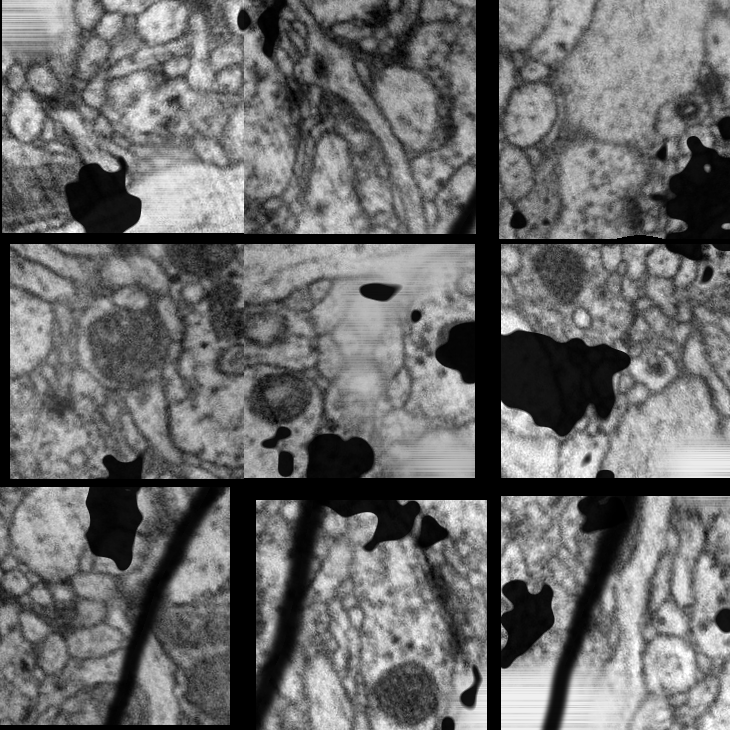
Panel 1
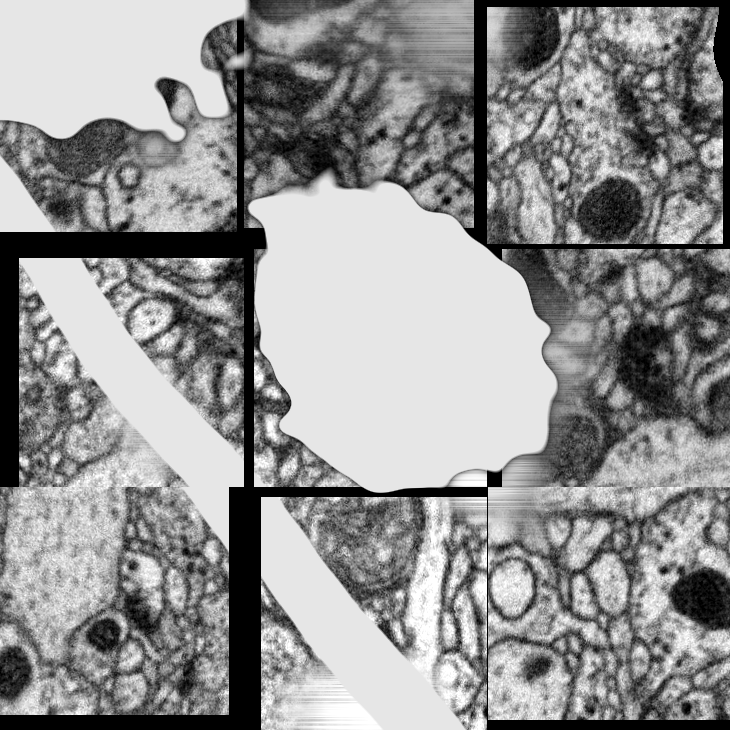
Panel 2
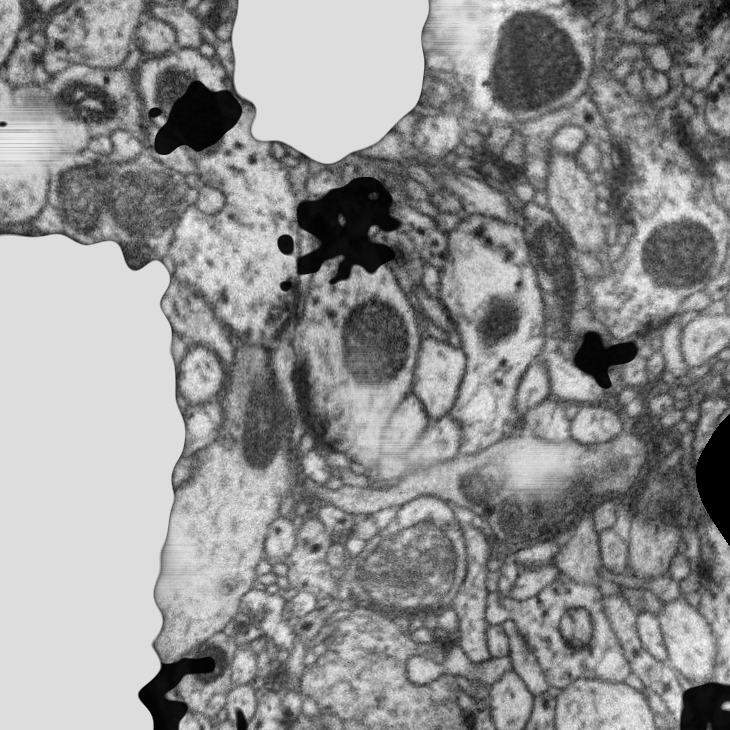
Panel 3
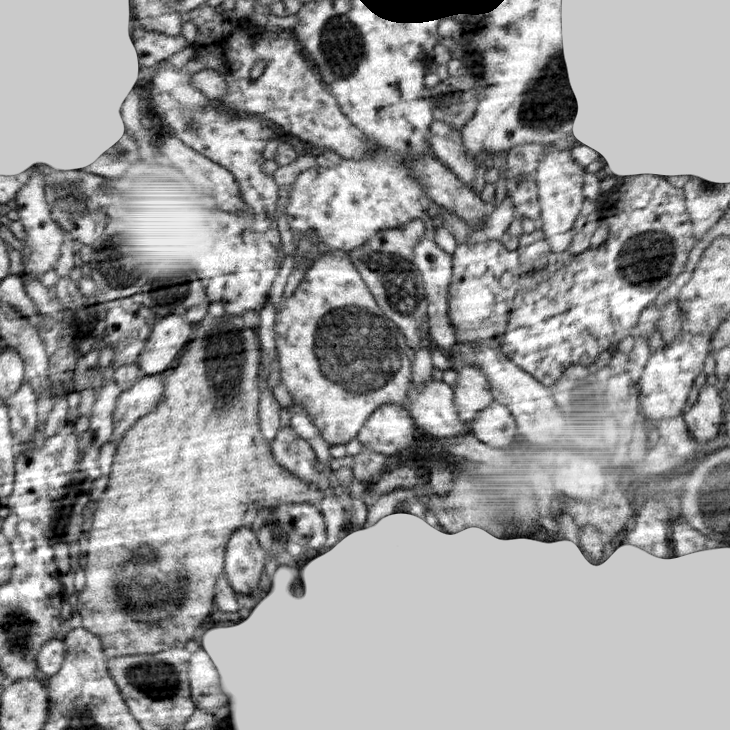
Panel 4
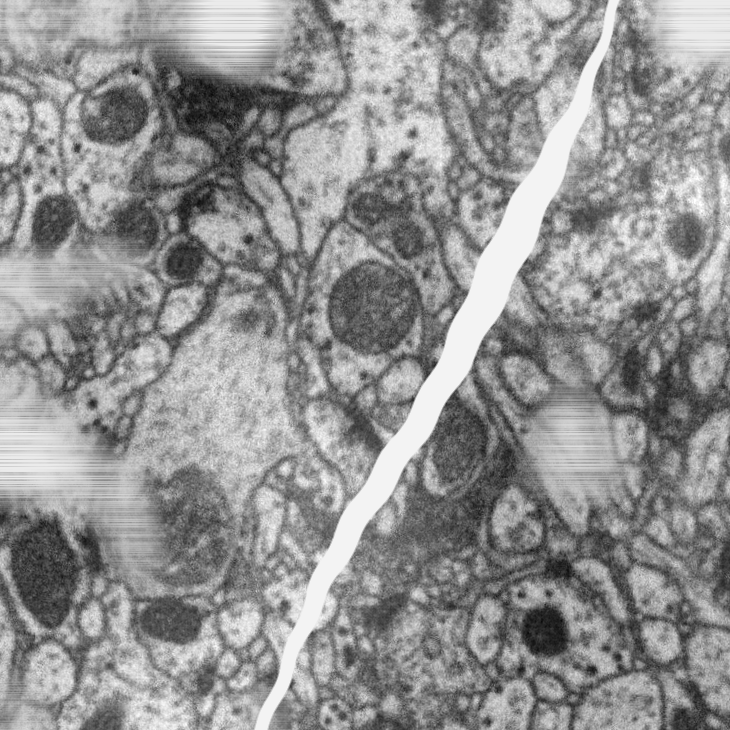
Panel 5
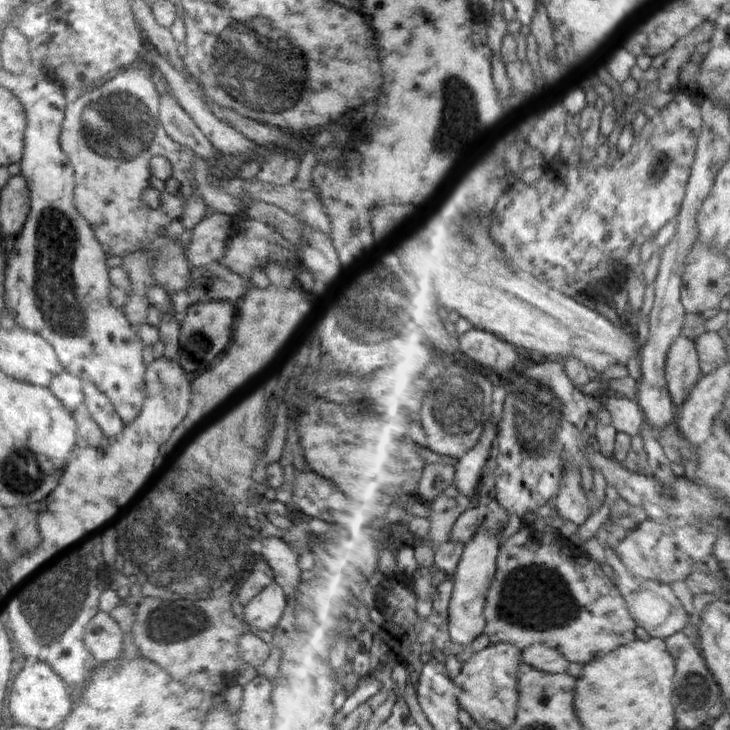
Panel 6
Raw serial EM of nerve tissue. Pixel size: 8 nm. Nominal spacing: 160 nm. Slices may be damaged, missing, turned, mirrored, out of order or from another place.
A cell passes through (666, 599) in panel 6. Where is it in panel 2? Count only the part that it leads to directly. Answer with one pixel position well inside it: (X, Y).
(582, 600)

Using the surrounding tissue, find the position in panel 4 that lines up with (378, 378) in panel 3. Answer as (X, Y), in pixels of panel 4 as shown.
(349, 372)

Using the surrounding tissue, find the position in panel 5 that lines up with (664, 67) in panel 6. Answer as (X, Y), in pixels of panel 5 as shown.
(681, 115)

